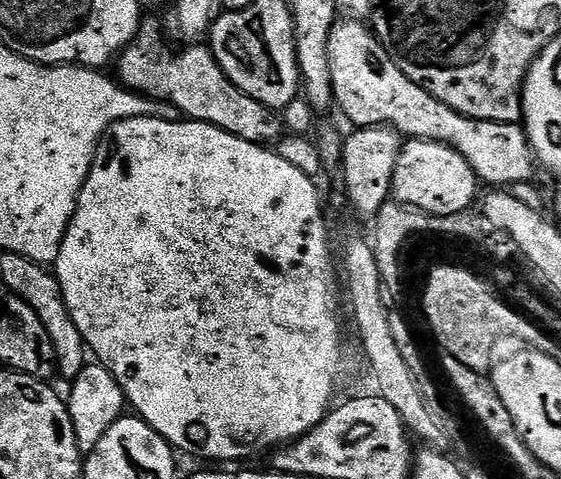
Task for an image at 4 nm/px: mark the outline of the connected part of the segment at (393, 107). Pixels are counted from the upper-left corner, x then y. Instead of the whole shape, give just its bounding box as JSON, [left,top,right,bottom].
[329,18,535,186]

